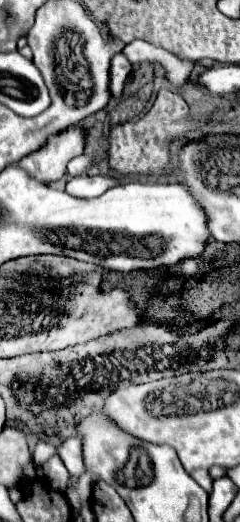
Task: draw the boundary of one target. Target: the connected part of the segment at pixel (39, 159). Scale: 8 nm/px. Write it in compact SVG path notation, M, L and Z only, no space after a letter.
M74 125L46 139L44 147L26 155L20 165L42 183L58 181L66 173L66 165L76 155L82 155L86 145L86 127Z

